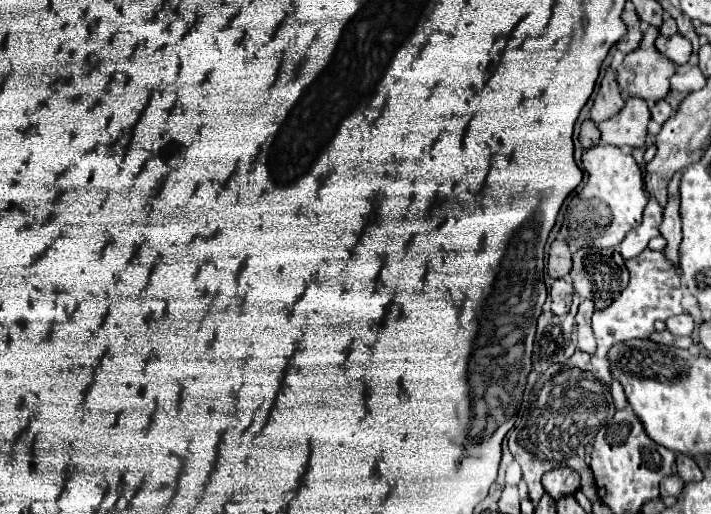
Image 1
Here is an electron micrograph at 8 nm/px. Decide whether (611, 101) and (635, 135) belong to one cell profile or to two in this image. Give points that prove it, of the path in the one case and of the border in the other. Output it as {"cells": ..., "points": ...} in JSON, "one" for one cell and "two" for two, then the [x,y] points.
{"cells":"two","points":[[597,125],[612,118],[623,109],[625,96]]}

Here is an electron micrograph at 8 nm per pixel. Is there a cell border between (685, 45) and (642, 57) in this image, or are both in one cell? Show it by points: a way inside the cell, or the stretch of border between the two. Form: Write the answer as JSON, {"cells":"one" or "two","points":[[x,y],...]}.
{"cells":"two","points":[[660,35],[655,40],[657,50],[671,60],[671,62],[674,62],[677,67]]}

